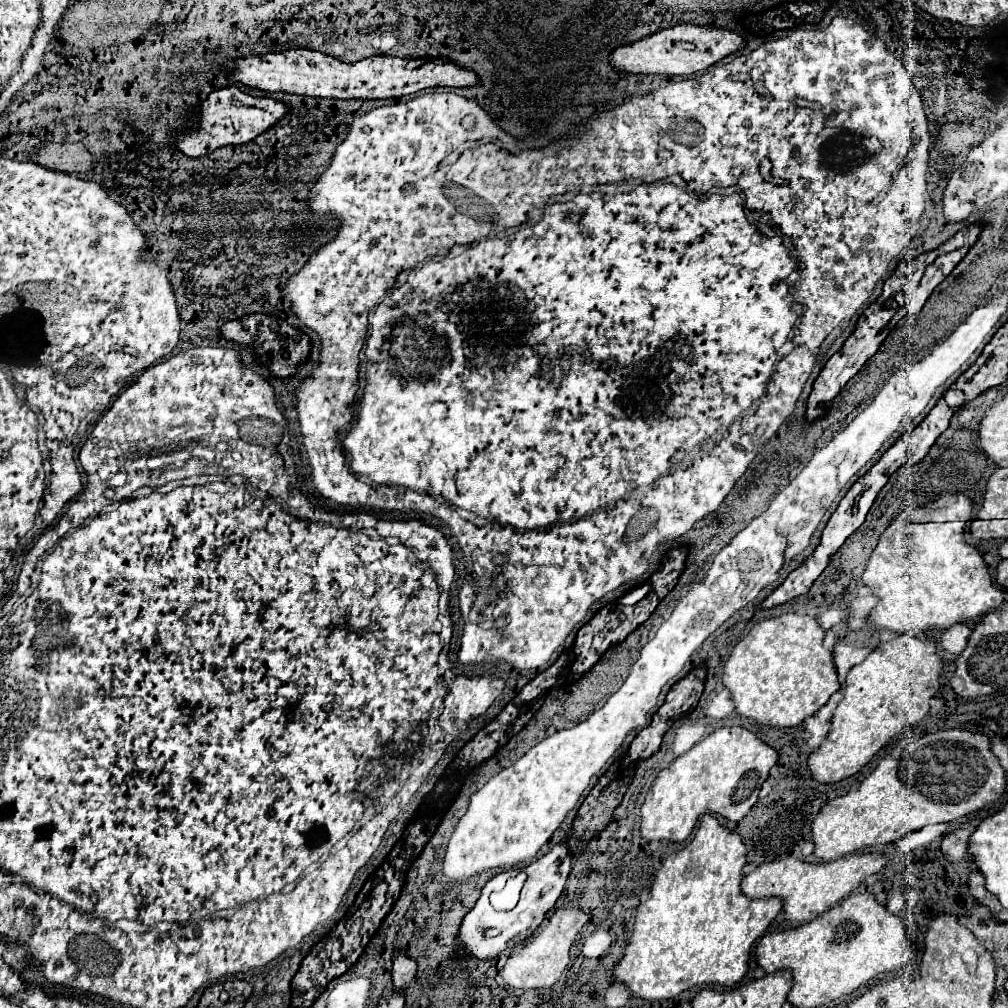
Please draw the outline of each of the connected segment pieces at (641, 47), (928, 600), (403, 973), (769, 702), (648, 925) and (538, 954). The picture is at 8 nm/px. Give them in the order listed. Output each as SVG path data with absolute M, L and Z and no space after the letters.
M676 25L662 29L642 41L636 41L632 45L618 47L610 63L626 73L662 73L662 75L692 75L698 71L708 69L710 65L718 63L720 59L740 51L746 45L744 37L718 27L698 27L698 25Z
M942 495L940 501L926 503L922 507L916 507L912 517L914 521L904 523L904 519L896 517L892 525L882 533L868 565L862 575L864 585L872 589L872 593L878 597L876 607L868 615L868 623L880 631L888 629L894 633L928 633L934 629L948 629L956 623L972 623L976 619L982 619L990 611L998 609L1004 603L1004 593L1000 587L992 583L992 577L988 573L988 567L982 561L980 551L974 545L968 545L964 541L964 523L972 519L972 499L966 495Z
M396 951L392 955L392 983L398 991L406 991L408 983L416 975L416 961L410 959L404 951Z
M786 613L756 623L750 629L750 633L732 649L728 661L724 663L722 683L732 695L734 711L738 715L750 717L762 725L772 725L772 727L794 727L802 723L806 717L814 715L820 707L828 703L830 695L840 689L840 681L832 665L832 651L828 651L822 645L822 641L824 641L824 631L820 629L814 617Z
M710 813L704 815L692 841L662 863L650 887L650 899L638 905L632 935L628 937L622 959L612 969L612 979L626 985L634 997L644 1001L670 999L696 985L734 987L740 983L748 971L748 959L754 943L766 933L768 925L782 909L782 903L776 897L752 901L740 895L744 865L744 841L726 831Z
M578 907L558 909L548 919L548 925L542 927L536 937L532 937L522 947L516 947L512 951L512 955L508 957L502 969L502 977L506 985L514 989L544 989L554 985L560 979L562 971L570 965L570 947L586 921L588 921L588 915Z

